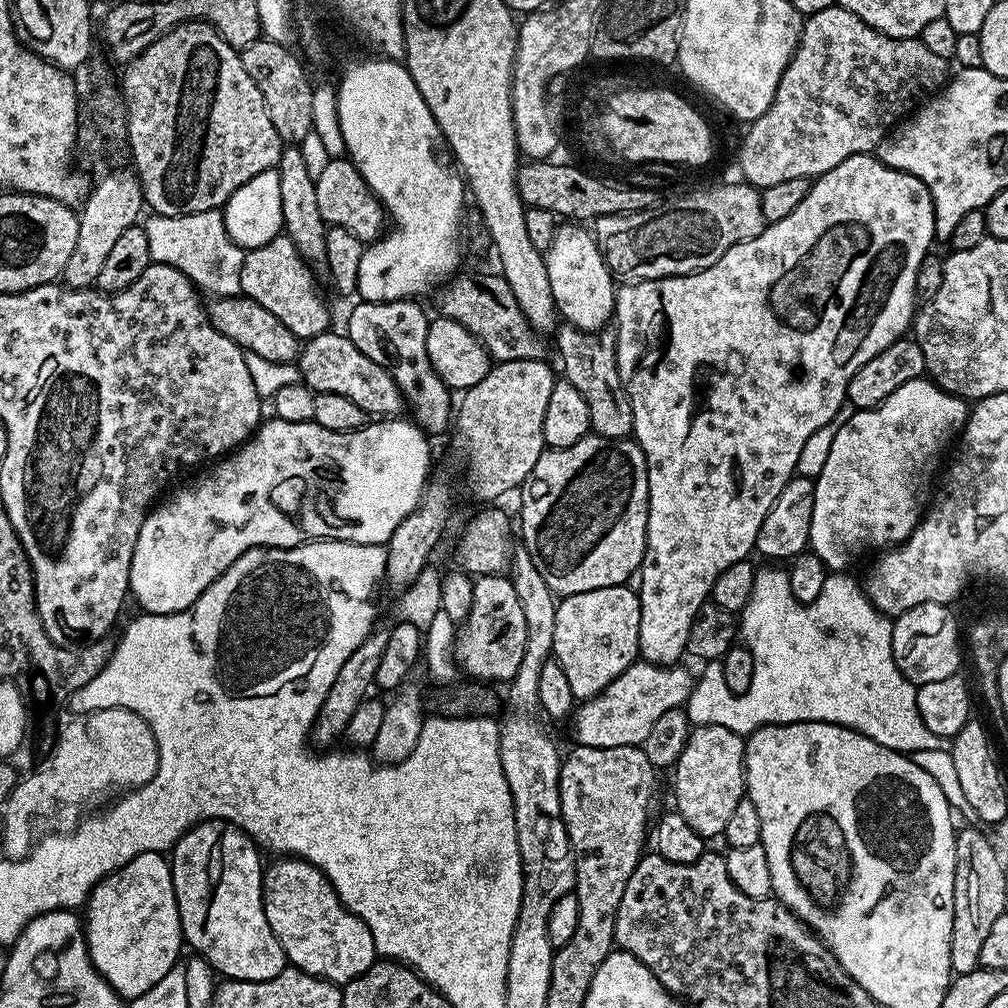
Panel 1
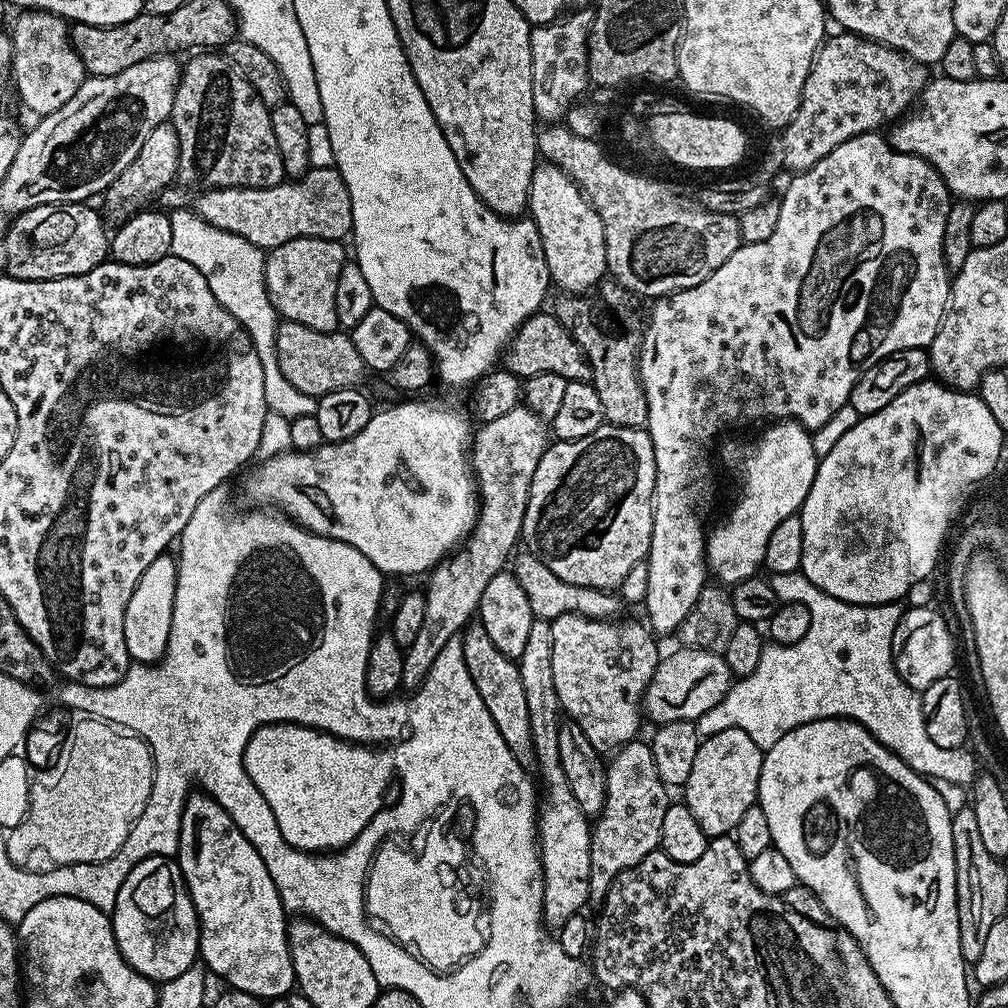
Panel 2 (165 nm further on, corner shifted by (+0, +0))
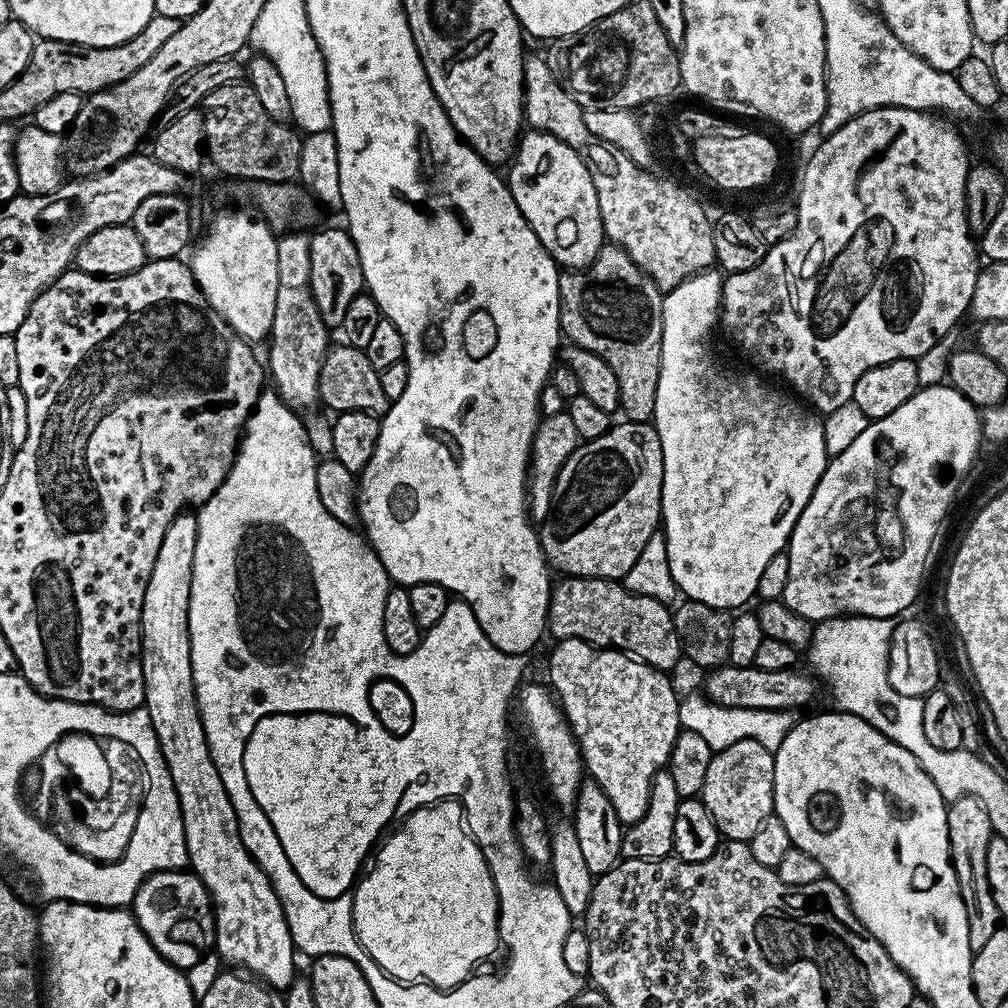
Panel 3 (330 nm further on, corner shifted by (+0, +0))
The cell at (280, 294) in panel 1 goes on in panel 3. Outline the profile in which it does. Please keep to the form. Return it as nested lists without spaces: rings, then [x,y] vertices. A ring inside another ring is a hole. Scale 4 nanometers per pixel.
[[[343,227],[324,228],[310,236],[310,286],[314,302],[329,329],[343,325],[350,302],[365,291],[362,262],[358,258],[358,246],[354,246],[352,235]]]

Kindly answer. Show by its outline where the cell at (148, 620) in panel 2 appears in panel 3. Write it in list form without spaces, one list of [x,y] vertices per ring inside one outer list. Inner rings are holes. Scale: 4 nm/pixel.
[[[181,514],[170,522],[170,530],[162,537],[158,558],[154,558],[154,571],[150,582],[146,582],[146,598],[142,598],[142,622],[140,623],[140,661],[144,675],[144,707],[148,710],[148,720],[154,722],[156,745],[166,758],[174,790],[178,794],[182,826],[186,834],[186,850],[191,871],[204,883],[208,897],[212,899],[212,911],[216,917],[216,943],[214,951],[225,965],[243,970],[259,978],[269,988],[286,990],[297,979],[296,959],[298,953],[292,947],[290,926],[282,902],[278,898],[272,879],[258,866],[256,859],[246,850],[240,837],[240,827],[230,794],[222,786],[218,766],[210,754],[206,730],[196,701],[194,674],[190,666],[190,582],[194,574],[194,546],[198,546],[198,522],[192,514]]]

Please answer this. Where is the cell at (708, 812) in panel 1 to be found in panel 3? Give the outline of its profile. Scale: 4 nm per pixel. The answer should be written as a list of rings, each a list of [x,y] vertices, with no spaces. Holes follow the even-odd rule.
[[[743,740],[734,742],[734,746],[726,746],[720,752],[713,752],[710,758],[710,767],[706,770],[706,782],[702,782],[699,799],[704,801],[706,810],[710,810],[710,818],[718,826],[724,840],[748,841],[754,838],[758,826],[766,822],[774,814],[774,762],[776,757],[762,742]]]

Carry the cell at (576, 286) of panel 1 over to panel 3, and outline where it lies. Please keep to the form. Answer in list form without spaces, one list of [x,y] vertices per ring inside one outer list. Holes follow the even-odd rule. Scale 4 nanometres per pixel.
[[[528,130],[521,135],[516,151],[506,168],[506,183],[510,198],[516,208],[522,210],[524,222],[538,234],[540,247],[547,250],[557,265],[564,270],[585,268],[594,258],[598,258],[601,248],[606,243],[602,214],[598,210],[598,194],[594,190],[594,182],[590,178],[590,170],[586,162],[566,142],[554,138],[545,132]]]

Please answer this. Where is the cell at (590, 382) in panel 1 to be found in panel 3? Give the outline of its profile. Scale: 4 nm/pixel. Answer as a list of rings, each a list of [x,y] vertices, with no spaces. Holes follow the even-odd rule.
[[[605,243],[598,258],[585,268],[564,270],[560,273],[560,331],[571,343],[598,354],[614,370],[620,390],[620,412],[631,423],[646,424],[654,414],[654,394],[658,394],[658,370],[662,354],[661,289],[644,275],[636,263],[618,244]]]

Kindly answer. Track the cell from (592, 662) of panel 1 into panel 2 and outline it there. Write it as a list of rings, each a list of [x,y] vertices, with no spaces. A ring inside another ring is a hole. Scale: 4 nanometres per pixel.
[[[562,614],[552,621],[558,702],[563,715],[573,720],[590,738],[590,746],[602,754],[615,753],[641,735],[644,691],[662,659],[651,627],[624,619],[591,620],[578,614]]]

